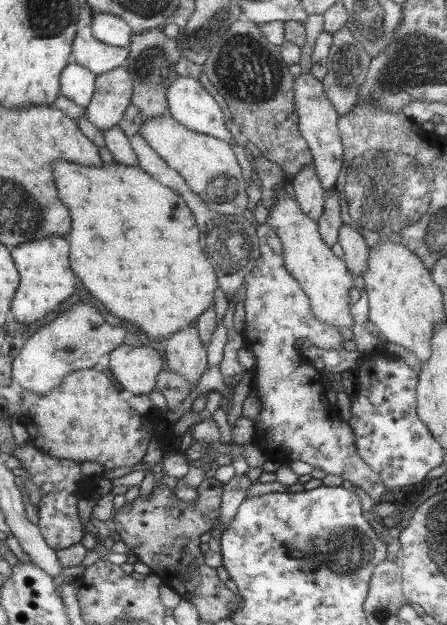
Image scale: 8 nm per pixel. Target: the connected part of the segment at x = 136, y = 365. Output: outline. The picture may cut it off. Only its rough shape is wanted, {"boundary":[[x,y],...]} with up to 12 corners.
{"boundary":[[121,345],[109,369],[124,392],[151,394],[163,356]]}

